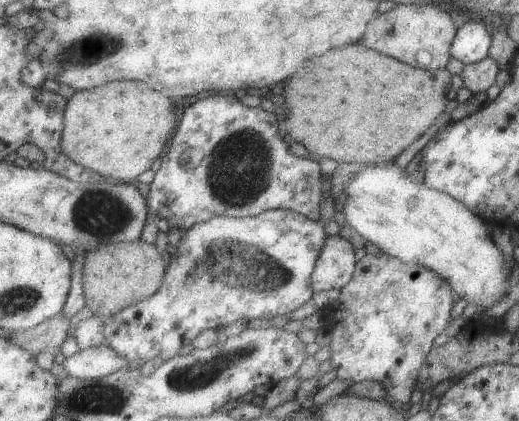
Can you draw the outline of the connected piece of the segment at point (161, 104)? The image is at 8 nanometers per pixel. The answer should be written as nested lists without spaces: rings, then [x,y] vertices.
[[[111,82],[109,86],[103,88],[77,92],[69,99],[67,112],[65,112],[63,150],[77,164],[99,172],[108,180],[133,183],[151,171],[151,166],[163,154],[165,144],[173,136],[179,122],[179,116],[173,110],[175,106],[167,96],[151,90],[143,82]]]

